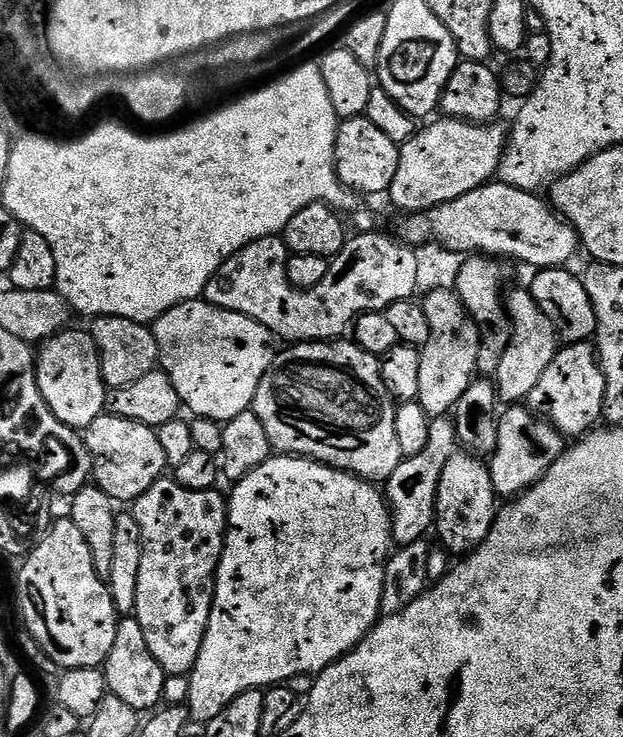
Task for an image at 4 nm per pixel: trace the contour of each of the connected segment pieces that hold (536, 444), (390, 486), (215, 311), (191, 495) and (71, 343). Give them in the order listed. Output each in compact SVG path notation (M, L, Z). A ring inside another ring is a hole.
M527 406L505 407L499 418L498 446L490 457L488 473L494 482L497 497L515 498L542 479L556 459L564 455L566 440L552 423Z
M448 416L435 417L430 423L430 438L426 438L426 450L413 456L405 456L386 482L386 499L392 511L392 539L403 546L425 539L436 523L436 499L438 478L442 469L458 451L455 423Z
M201 298L187 300L166 310L166 314L154 321L151 329L160 351L159 367L172 379L181 405L187 411L189 408L193 417L227 422L253 407L258 386L274 359L274 337L262 322L254 322L254 318L246 318L246 314L238 314L234 310L222 310Z
M162 478L157 484L150 486L146 494L139 496L130 508L132 516L138 522L138 530L142 530L142 567L138 570L138 602L134 619L138 622L138 626L142 626L142 634L146 634L146 646L150 646L150 654L154 654L158 666L162 666L162 670L168 676L188 676L193 666L196 665L196 659L202 650L202 642L206 638L212 599L216 593L216 571L224 553L224 537L228 531L228 506L225 497L223 495L220 497L218 493L219 491L216 490L206 492L186 490L176 483L175 479Z
M72 331L58 332L49 340L43 341L36 358L36 381L46 406L50 406L58 422L62 422L68 428L83 430L90 426L90 422L94 422L94 418L105 415L109 389L105 385L102 374L100 351L96 349L96 343L92 340L91 335L87 331Z

